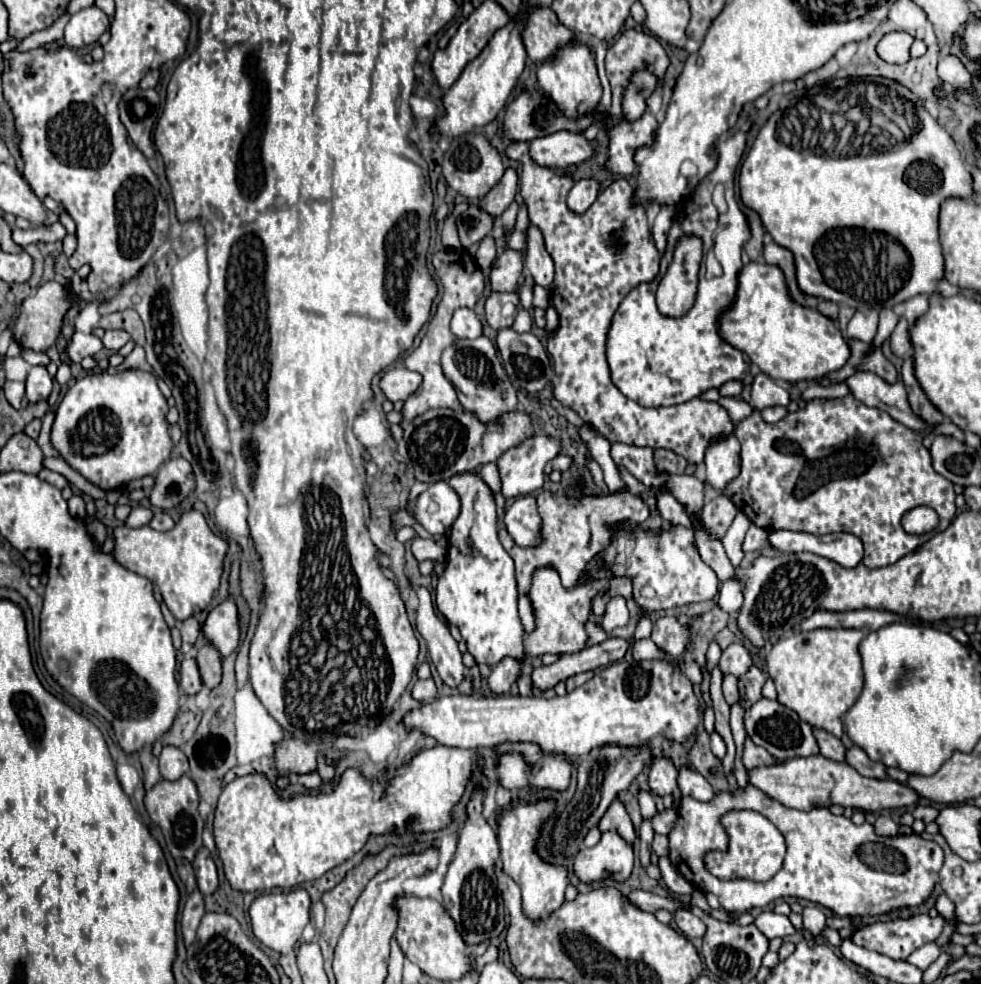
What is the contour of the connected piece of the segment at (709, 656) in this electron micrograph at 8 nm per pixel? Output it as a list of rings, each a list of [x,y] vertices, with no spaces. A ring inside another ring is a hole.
[[[712,640],[712,642],[710,642],[710,646],[708,646],[708,652],[706,652],[706,660],[708,660],[708,668],[710,668],[710,670],[718,664],[720,654],[722,654],[722,650],[720,650],[718,642],[716,642],[716,640]]]

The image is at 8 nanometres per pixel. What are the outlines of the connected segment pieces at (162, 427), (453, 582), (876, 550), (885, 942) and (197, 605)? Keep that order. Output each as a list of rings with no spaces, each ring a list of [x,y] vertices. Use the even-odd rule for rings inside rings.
[[[126,370],[122,374],[88,374],[78,380],[62,398],[52,426],[52,446],[68,462],[68,466],[78,470],[86,480],[104,490],[114,490],[126,486],[130,480],[152,474],[162,462],[168,460],[172,442],[168,436],[166,412],[166,398],[158,388],[156,376],[150,372]],[[146,414],[154,414],[154,420],[150,420],[148,424],[144,424]]]
[[[458,474],[456,478],[450,478],[448,484],[460,496],[462,508],[452,526],[452,534],[448,540],[446,568],[438,576],[436,606],[446,616],[446,620],[460,630],[462,638],[468,644],[468,652],[474,656],[478,664],[486,664],[492,668],[506,656],[522,662],[524,660],[524,626],[518,616],[518,586],[514,576],[514,562],[498,540],[498,530],[496,530],[498,518],[496,518],[494,496],[490,488],[476,474]]]
[[[852,394],[844,396],[844,398],[834,398],[834,400],[810,400],[806,404],[806,408],[800,408],[796,412],[788,412],[780,422],[776,424],[766,424],[762,418],[760,418],[760,412],[754,410],[750,416],[746,416],[744,420],[740,420],[736,426],[734,426],[734,432],[738,432],[738,440],[742,444],[742,472],[740,476],[736,478],[736,482],[732,482],[732,486],[728,486],[728,490],[724,492],[736,506],[740,512],[744,512],[752,524],[764,528],[764,530],[791,530],[791,531],[804,531],[810,532],[810,534],[828,534],[828,532],[850,532],[854,536],[858,536],[864,544],[864,560],[862,564],[866,564],[868,568],[880,568],[880,566],[890,566],[894,564],[896,560],[900,560],[902,556],[906,556],[908,552],[916,550],[918,546],[922,546],[924,542],[928,542],[932,536],[940,534],[942,530],[948,528],[948,524],[954,520],[956,516],[956,492],[954,492],[954,486],[952,482],[948,482],[946,478],[940,478],[940,474],[936,474],[936,470],[932,468],[932,458],[930,458],[930,452],[922,446],[922,436],[910,428],[906,428],[904,424],[892,420],[884,410],[878,410],[878,408],[868,408],[864,406],[860,400],[856,400]],[[918,506],[930,506],[936,510],[940,522],[938,526],[932,530],[932,532],[926,532],[926,534],[920,534],[920,536],[912,536],[908,532],[904,532],[902,528],[902,516],[912,510],[912,508],[918,508]]]
[[[914,916],[908,920],[896,920],[896,922],[876,922],[872,926],[866,926],[852,934],[852,942],[876,950],[884,956],[890,956],[892,960],[906,960],[908,954],[912,954],[916,948],[936,942],[944,918],[930,918],[930,916]]]
[[[198,510],[184,512],[168,532],[156,532],[150,526],[114,528],[114,540],[114,558],[128,570],[148,576],[160,588],[166,606],[180,622],[190,618],[194,612],[206,610],[220,588],[228,542],[210,530],[204,514]]]

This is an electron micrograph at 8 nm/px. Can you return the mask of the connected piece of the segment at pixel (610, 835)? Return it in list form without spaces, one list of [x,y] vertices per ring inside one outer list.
[[[604,832],[602,840],[592,848],[582,848],[574,860],[574,874],[580,882],[592,884],[600,880],[626,882],[634,868],[634,852],[616,832]]]

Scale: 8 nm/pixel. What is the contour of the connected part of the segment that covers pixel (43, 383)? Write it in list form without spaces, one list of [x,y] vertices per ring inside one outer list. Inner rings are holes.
[[[34,366],[26,378],[26,400],[30,404],[46,400],[52,392],[52,376],[44,366]]]

